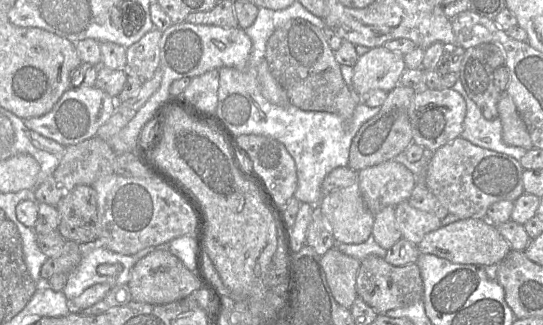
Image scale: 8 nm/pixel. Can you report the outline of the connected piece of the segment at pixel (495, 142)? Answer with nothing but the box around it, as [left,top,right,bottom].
[452,77,527,161]

